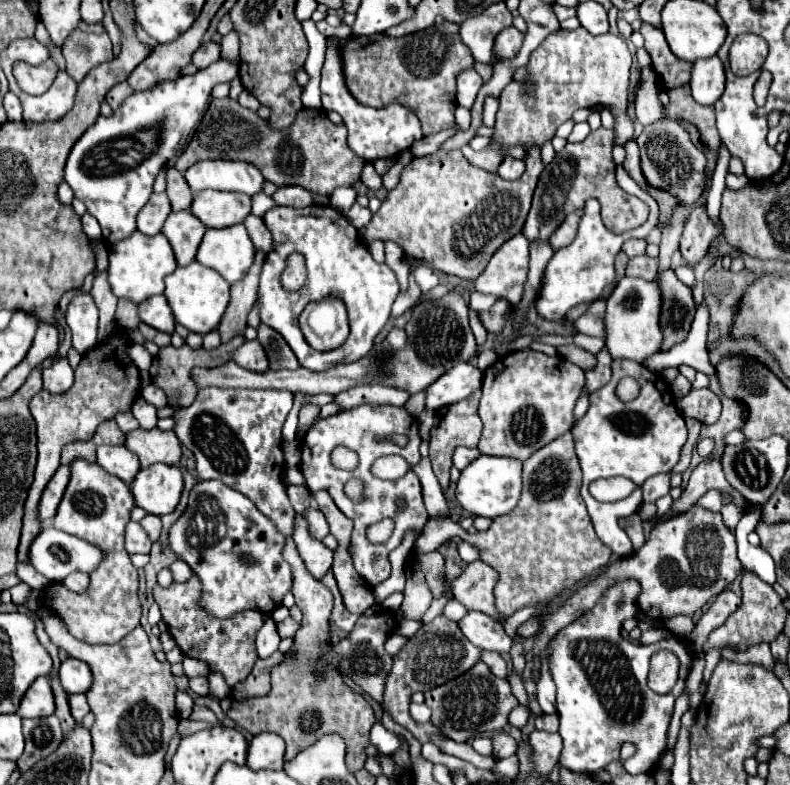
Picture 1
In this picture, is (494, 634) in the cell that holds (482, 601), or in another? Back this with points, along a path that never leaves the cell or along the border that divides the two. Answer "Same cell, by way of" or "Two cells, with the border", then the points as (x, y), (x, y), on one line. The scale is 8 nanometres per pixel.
Two cells, with the border (469, 611), (477, 610), (478, 612), (483, 612), (484, 614), (491, 616), (492, 618), (499, 619)

